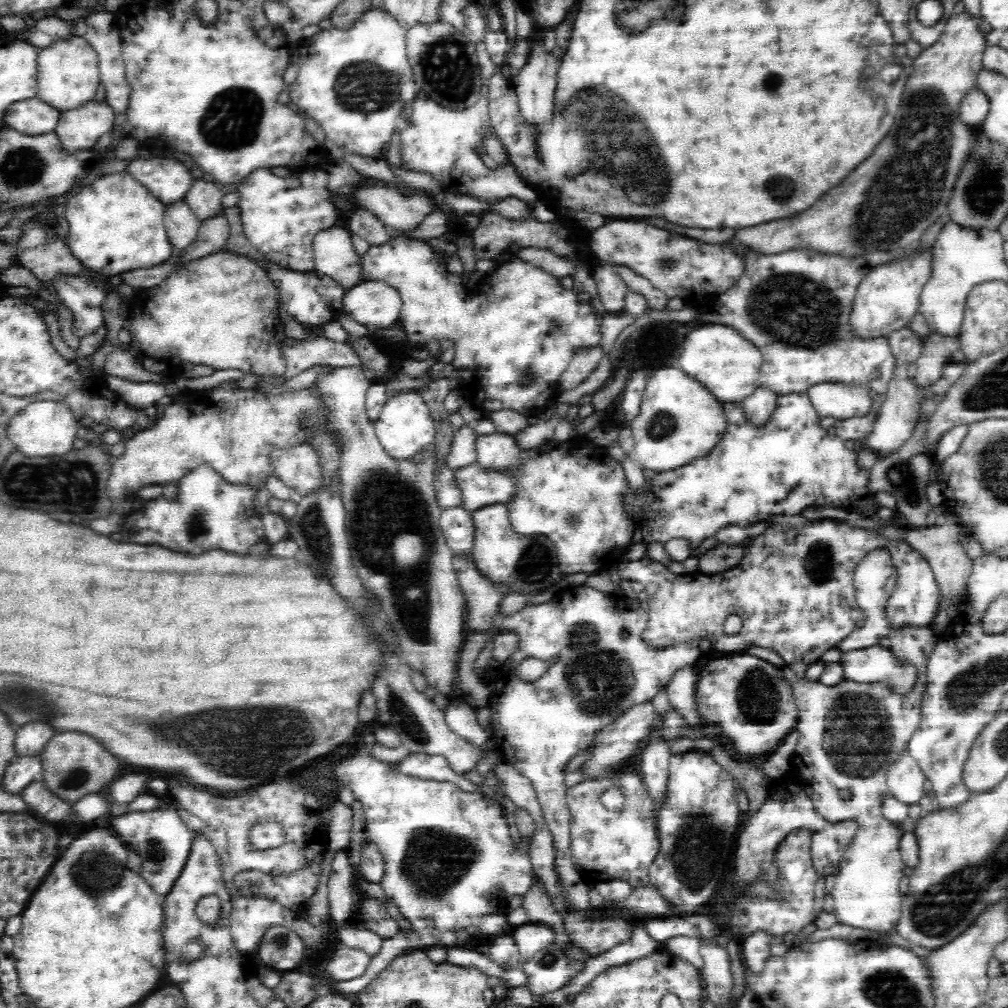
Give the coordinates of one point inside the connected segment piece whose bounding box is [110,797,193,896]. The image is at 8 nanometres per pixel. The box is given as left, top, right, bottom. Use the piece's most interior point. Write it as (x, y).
(160, 837)

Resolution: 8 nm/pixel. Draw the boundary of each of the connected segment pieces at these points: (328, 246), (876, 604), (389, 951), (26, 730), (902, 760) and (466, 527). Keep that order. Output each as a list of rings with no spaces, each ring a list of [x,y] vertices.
[[[335,226],[319,231],[312,240],[314,270],[332,278],[345,294],[366,281],[350,234],[343,226]]]
[[[874,547],[873,550],[867,551],[865,556],[858,562],[857,568],[854,568],[852,578],[854,598],[857,605],[864,611],[865,623],[834,646],[841,654],[877,646],[881,638],[889,636],[891,630],[888,629],[888,621],[884,617],[884,604],[888,599],[888,594],[885,591],[886,581],[892,573],[894,571],[892,571],[890,556],[886,551],[886,547]]]
[[[364,744],[357,748],[354,758],[342,762],[340,766],[333,766],[332,776],[340,786],[350,789],[354,800],[362,804],[366,817],[365,834],[375,842],[384,861],[380,886],[384,889],[385,896],[392,898],[392,902],[400,908],[402,917],[410,922],[410,930],[399,929],[396,934],[384,939],[380,950],[370,958],[362,976],[346,981],[332,980],[325,985],[327,993],[356,995],[394,959],[405,956],[410,950],[434,948],[440,942],[440,936],[448,930],[466,930],[470,936],[476,936],[478,922],[484,916],[494,912],[498,915],[506,914],[508,908],[502,908],[502,903],[508,904],[512,897],[523,896],[536,881],[540,881],[535,875],[529,855],[531,839],[520,836],[520,841],[512,841],[506,810],[494,796],[464,792],[447,781],[422,780],[403,775],[397,770],[396,763],[374,758],[370,747]]]
[[[32,722],[16,730],[14,752],[18,756],[40,757],[48,741],[56,734],[44,722]]]
[[[904,751],[888,768],[886,783],[890,796],[904,804],[916,804],[924,796],[926,778],[918,763]]]
[[[463,506],[447,508],[441,512],[439,520],[441,531],[453,555],[460,555],[467,559],[472,558],[475,541],[475,526],[472,511]]]

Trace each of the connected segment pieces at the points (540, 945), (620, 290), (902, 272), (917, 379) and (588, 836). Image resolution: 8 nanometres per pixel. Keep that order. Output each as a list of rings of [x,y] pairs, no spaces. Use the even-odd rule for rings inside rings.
[[[528,922],[512,930],[515,943],[521,953],[522,963],[530,954],[533,954],[555,942],[555,932],[548,926],[540,923]]]
[[[601,264],[594,270],[593,277],[606,312],[613,314],[623,312],[629,286],[621,276],[612,270],[612,266]]]
[[[928,250],[905,259],[870,268],[860,282],[850,308],[850,331],[858,339],[890,336],[891,332],[910,326],[911,318],[919,310],[924,284],[930,278],[932,255]]]
[[[931,331],[923,337],[920,356],[915,360],[914,385],[921,389],[936,384],[943,377],[943,368],[953,362],[952,353],[960,348],[958,338]]]
[[[630,766],[604,780],[584,780],[566,791],[570,813],[570,850],[574,867],[586,885],[606,880],[628,880],[634,888],[650,884],[648,866],[658,854],[656,834],[656,803],[644,790],[640,773]],[[618,788],[623,797],[622,807],[608,809],[600,796]]]

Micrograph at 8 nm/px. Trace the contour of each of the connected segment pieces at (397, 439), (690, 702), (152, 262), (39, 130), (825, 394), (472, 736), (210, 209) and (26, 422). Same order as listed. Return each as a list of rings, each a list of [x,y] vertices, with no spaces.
[[[414,390],[401,391],[387,399],[375,422],[375,433],[386,453],[398,460],[423,457],[431,452],[436,438],[435,422],[429,408]]]
[[[686,666],[682,670],[678,670],[676,675],[672,676],[673,680],[665,686],[670,699],[670,705],[678,714],[682,714],[687,723],[692,727],[700,728],[705,726],[698,716],[698,708],[696,705],[695,690],[697,687],[697,670],[699,668],[691,668]]]
[[[130,173],[105,175],[67,200],[69,249],[84,266],[105,276],[162,264],[173,252],[164,226],[166,207]]]
[[[37,96],[10,104],[1,124],[23,135],[38,136],[53,132],[61,112]]]
[[[821,382],[811,386],[805,396],[808,396],[810,403],[813,404],[814,411],[820,418],[832,416],[836,420],[846,420],[847,418],[866,416],[872,406],[872,397],[867,382],[866,384]]]
[[[459,704],[446,706],[442,709],[448,728],[459,737],[466,739],[474,746],[484,746],[488,740],[488,731],[485,731],[476,719],[476,710],[469,705]]]
[[[195,180],[183,199],[201,222],[217,216],[218,212],[223,212],[224,209],[220,203],[224,196],[220,186],[210,182],[212,181]]]
[[[43,400],[32,401],[9,420],[8,438],[14,442],[16,450],[26,456],[64,456],[70,452],[77,439],[79,424],[67,403]]]

